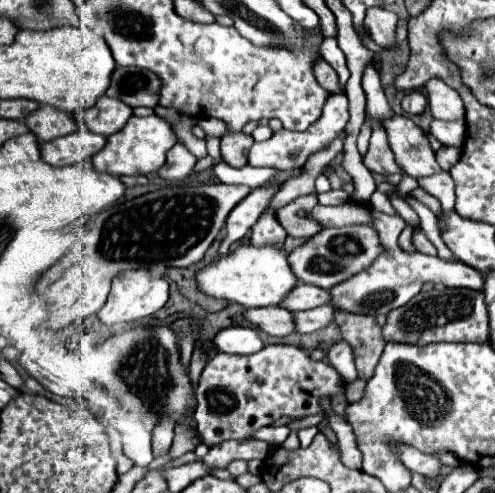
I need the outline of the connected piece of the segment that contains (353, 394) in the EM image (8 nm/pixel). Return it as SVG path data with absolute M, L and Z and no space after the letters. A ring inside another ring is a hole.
M356 379L352 383L348 383L348 395L350 395L350 401L358 401L360 395L364 393L364 387L366 387L366 381L364 379Z

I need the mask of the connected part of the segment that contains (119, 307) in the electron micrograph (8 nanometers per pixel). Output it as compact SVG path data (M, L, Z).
M134 269L134 271L122 271L112 279L112 289L108 295L106 305L98 311L98 319L106 325L118 325L118 323L132 323L140 321L144 317L154 315L158 309L162 309L168 301L168 281L152 277L148 269Z

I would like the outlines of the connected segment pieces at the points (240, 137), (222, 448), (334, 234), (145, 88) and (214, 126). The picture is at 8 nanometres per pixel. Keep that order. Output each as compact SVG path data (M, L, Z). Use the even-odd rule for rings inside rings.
M224 133L220 137L220 151L222 159L232 167L244 167L248 163L248 151L252 147L254 139L246 133Z
M248 439L248 441L224 441L224 443L218 443L214 447L210 447L208 455L202 459L206 465L208 465L208 471L212 473L214 467L220 467L220 469L226 469L226 465L234 459L264 459L268 453L268 443L266 441L254 441L254 439Z
M350 225L350 227L340 227L340 229L318 231L316 235L312 235L306 243L296 247L288 255L288 263L298 281L316 285L320 289L332 289L334 285L370 267L370 263L378 257L380 251L382 251L382 245L374 227Z
M116 67L106 95L124 101L130 107L144 105L154 109L158 105L158 91L160 79L152 71L138 67Z
M200 119L198 121L198 125L204 129L204 133L206 135L210 135L210 137L220 137L224 131L226 131L226 125L220 121L220 119Z

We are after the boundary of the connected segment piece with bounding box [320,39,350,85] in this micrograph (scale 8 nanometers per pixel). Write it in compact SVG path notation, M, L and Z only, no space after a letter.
M324 39L324 43L320 45L320 53L322 53L322 57L336 69L336 73L338 73L338 77L340 77L340 83L344 85L344 83L348 81L348 77L350 77L344 51L338 47L338 43L336 43L334 39Z

